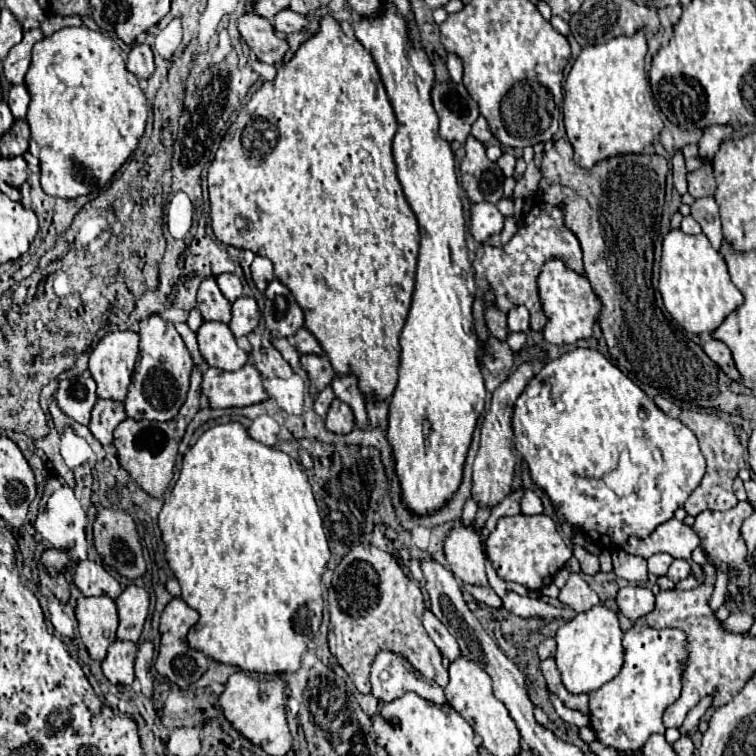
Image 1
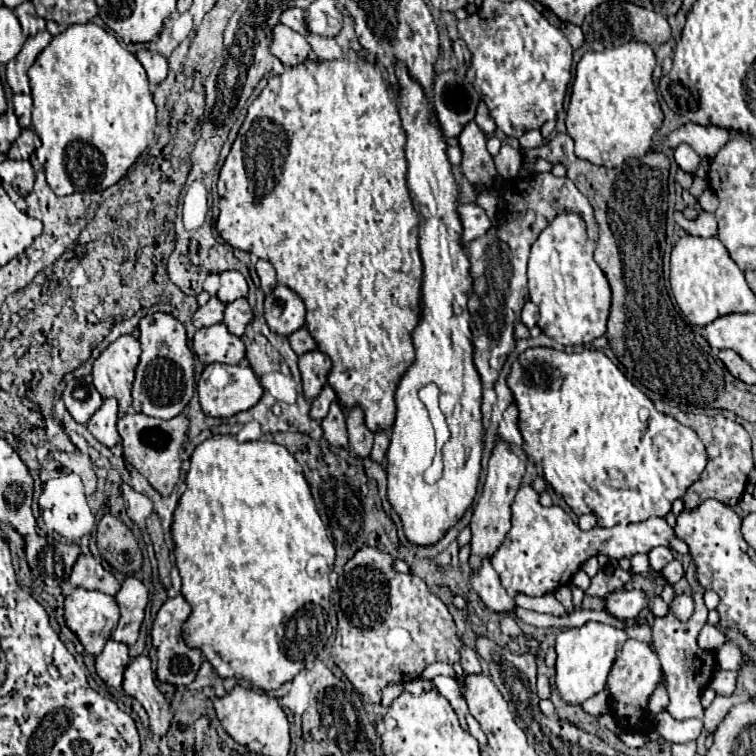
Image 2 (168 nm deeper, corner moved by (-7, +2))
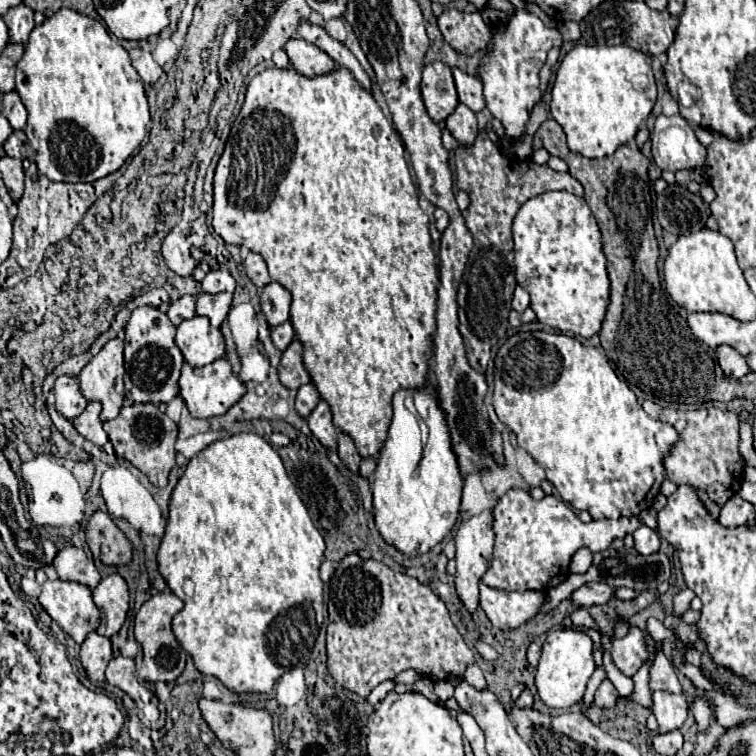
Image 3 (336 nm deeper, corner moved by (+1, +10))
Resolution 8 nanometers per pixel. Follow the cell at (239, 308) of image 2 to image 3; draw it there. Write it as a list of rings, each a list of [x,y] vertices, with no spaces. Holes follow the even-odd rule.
[[[202,292],[196,298],[196,314],[206,316],[210,320],[210,324],[214,328],[218,328],[224,322],[224,318],[230,310],[230,304],[232,304],[232,294],[228,294],[228,292],[220,292],[220,294]]]

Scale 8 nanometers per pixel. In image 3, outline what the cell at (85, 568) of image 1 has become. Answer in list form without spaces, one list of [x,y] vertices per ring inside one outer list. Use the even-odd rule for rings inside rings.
[[[66,544],[62,550],[58,550],[52,566],[56,568],[60,580],[78,582],[88,588],[96,588],[100,582],[100,572],[96,570],[94,560],[90,560],[82,548],[72,544]]]

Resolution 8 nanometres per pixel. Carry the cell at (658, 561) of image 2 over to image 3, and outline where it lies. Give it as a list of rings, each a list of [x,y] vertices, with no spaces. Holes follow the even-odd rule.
[[[640,526],[640,528],[636,528],[636,532],[634,532],[634,548],[636,548],[638,554],[644,554],[644,556],[654,554],[654,552],[658,552],[658,548],[660,548],[660,538],[658,538],[658,534],[656,534],[654,530],[650,530],[648,526]]]

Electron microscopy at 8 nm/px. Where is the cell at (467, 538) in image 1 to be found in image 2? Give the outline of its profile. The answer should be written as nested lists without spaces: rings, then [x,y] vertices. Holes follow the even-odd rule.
[[[488,558],[480,562],[480,568],[470,572],[470,584],[490,610],[512,612],[514,600],[508,596],[508,592],[504,592],[504,586],[500,584],[500,578],[496,576],[496,570]]]

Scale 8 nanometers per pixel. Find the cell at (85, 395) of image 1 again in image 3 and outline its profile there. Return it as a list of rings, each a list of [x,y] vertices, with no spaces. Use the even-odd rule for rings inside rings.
[[[60,376],[54,386],[54,396],[56,396],[56,410],[66,420],[74,420],[76,416],[80,416],[88,404],[88,400],[80,392],[76,376]]]

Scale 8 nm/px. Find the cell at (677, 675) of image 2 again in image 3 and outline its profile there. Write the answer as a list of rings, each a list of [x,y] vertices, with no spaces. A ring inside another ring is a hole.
[[[652,692],[652,714],[658,720],[660,734],[680,728],[688,716],[686,696],[670,692]]]

